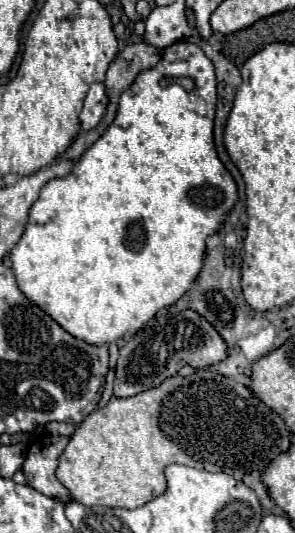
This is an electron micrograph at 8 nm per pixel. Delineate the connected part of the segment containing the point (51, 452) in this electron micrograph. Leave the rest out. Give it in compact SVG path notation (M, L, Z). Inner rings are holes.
M58 436L58 438L44 438L32 444L22 468L28 486L46 496L54 496L64 504L68 504L72 496L70 492L66 494L66 486L60 484L60 480L56 478L56 466L68 440L70 440L68 436Z

